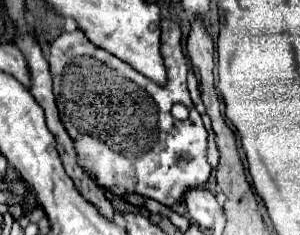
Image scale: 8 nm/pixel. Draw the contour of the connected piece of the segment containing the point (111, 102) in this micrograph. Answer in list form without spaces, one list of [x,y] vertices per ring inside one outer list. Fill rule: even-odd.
[[[172,19],[160,21],[162,29],[162,59],[166,67],[168,81],[166,85],[158,85],[152,79],[138,73],[132,65],[120,61],[112,53],[92,45],[80,29],[68,33],[64,31],[50,47],[50,73],[54,81],[56,105],[60,109],[62,123],[68,135],[74,139],[74,151],[80,167],[92,175],[98,187],[112,191],[114,195],[138,193],[142,197],[150,197],[170,207],[182,199],[184,189],[204,185],[210,177],[210,165],[206,161],[206,129],[202,125],[200,113],[194,109],[192,99],[186,87],[188,75],[188,59],[182,47],[182,29]],[[174,103],[182,103],[190,109],[190,117],[186,121],[178,121],[172,117],[170,109]]]

